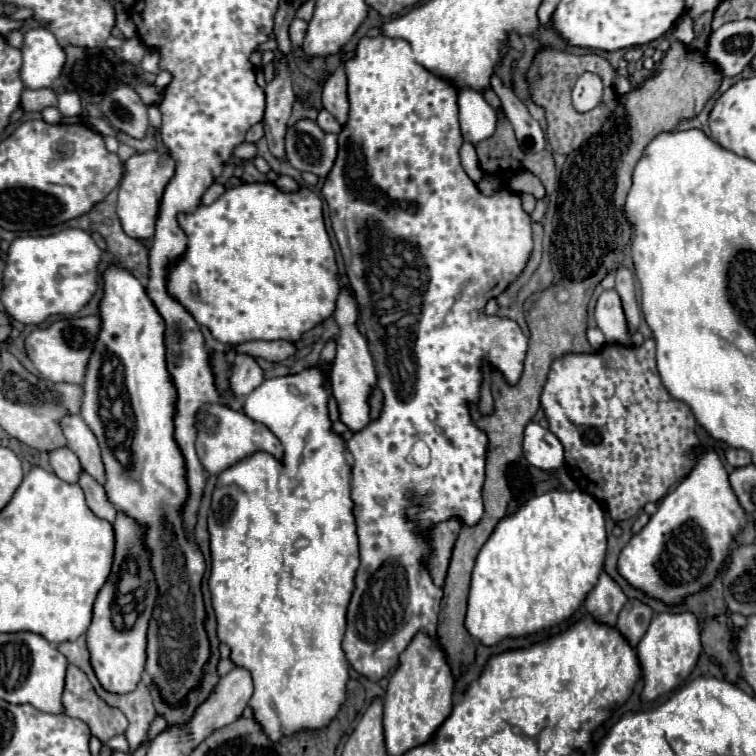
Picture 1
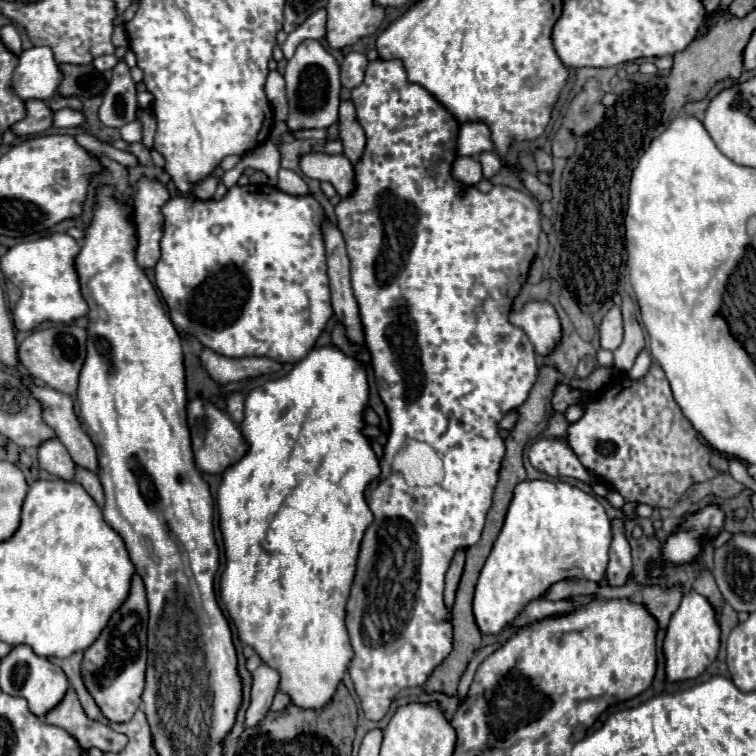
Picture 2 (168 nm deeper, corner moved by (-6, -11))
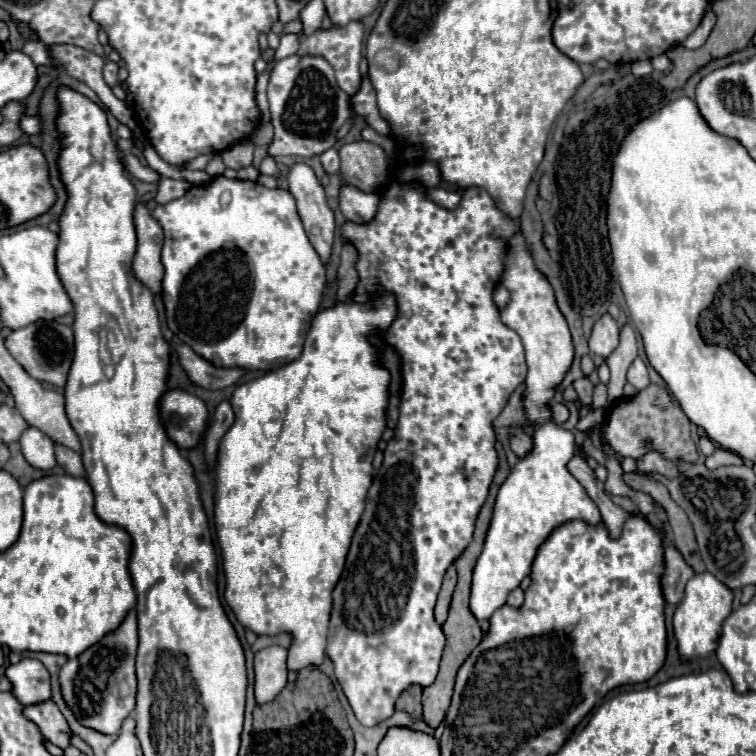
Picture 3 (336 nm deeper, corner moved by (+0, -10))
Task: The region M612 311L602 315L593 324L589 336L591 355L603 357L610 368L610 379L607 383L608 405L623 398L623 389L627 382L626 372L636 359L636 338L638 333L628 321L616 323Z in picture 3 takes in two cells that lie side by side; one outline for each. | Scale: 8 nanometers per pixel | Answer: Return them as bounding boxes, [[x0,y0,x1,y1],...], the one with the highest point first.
[[588,311,621,360],[606,321,638,405]]

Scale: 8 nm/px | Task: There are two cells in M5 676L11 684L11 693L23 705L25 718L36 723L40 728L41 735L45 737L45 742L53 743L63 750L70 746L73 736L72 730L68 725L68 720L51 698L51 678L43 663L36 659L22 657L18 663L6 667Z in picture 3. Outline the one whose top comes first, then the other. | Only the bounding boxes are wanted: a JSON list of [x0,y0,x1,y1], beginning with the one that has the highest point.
[[5,658,52,706],[23,698,73,750]]

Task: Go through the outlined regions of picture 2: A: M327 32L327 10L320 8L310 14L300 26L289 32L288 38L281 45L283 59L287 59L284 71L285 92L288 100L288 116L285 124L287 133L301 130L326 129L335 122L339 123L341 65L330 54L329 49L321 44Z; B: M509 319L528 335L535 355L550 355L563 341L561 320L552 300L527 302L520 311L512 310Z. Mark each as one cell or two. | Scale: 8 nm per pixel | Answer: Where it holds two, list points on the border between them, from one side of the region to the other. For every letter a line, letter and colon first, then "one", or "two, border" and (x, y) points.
A: two, border (319, 41), (317, 39), (304, 40), (287, 59)
B: one

